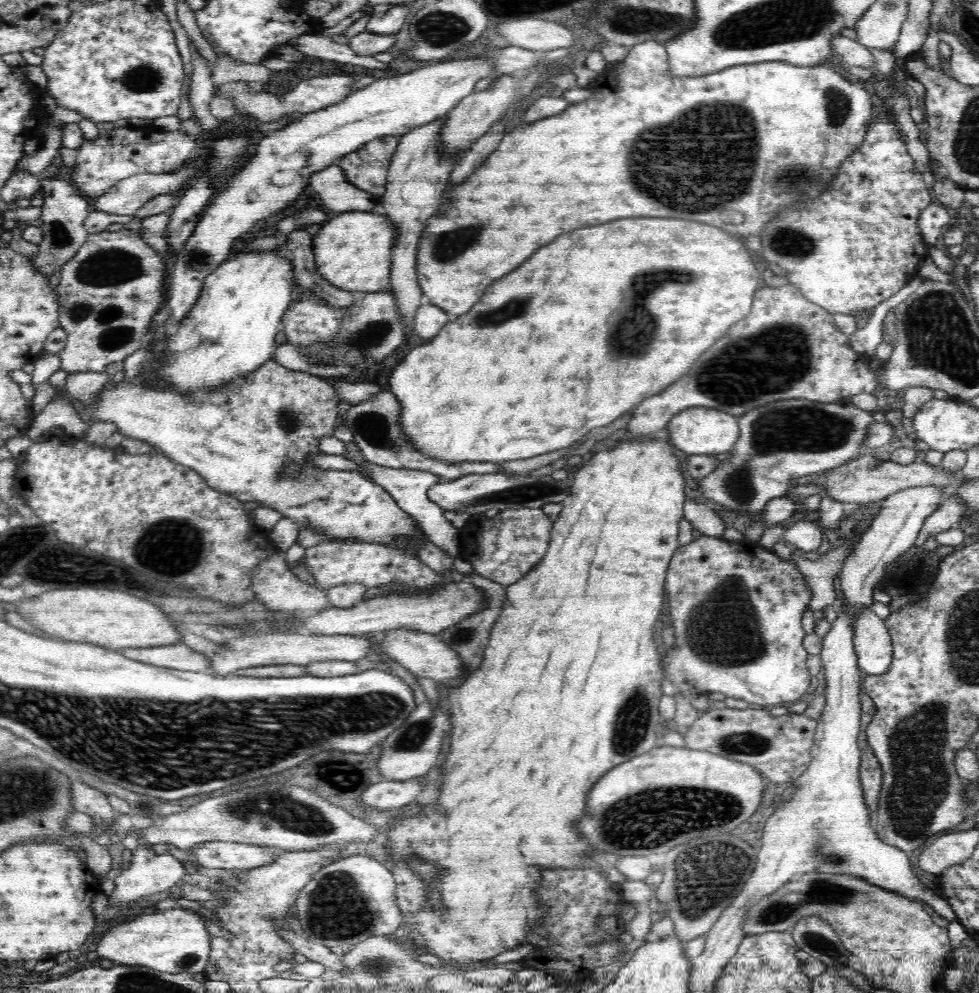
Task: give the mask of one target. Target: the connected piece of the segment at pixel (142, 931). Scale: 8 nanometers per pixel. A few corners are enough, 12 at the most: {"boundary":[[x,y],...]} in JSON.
{"boundary":[[172,909],[107,930],[94,958],[163,973],[206,970],[198,913]]}

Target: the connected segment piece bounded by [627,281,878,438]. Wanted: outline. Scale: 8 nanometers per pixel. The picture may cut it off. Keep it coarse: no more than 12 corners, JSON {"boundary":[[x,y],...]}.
{"boundary":[[792,283],[688,374],[637,405],[654,436],[694,407],[738,418],[778,400],[850,404],[866,353]]}

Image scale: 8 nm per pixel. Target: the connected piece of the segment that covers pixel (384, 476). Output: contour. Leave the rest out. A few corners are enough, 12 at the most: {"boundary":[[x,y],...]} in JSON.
{"boundary":[[314,454],[311,466],[362,469],[412,516],[446,556],[460,554],[459,530],[427,492],[440,477],[344,456]]}

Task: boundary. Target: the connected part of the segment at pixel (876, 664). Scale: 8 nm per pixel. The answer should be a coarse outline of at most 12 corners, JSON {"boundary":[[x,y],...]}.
{"boundary":[[862,607],[853,620],[858,665],[879,675],[892,664],[885,620]]}

